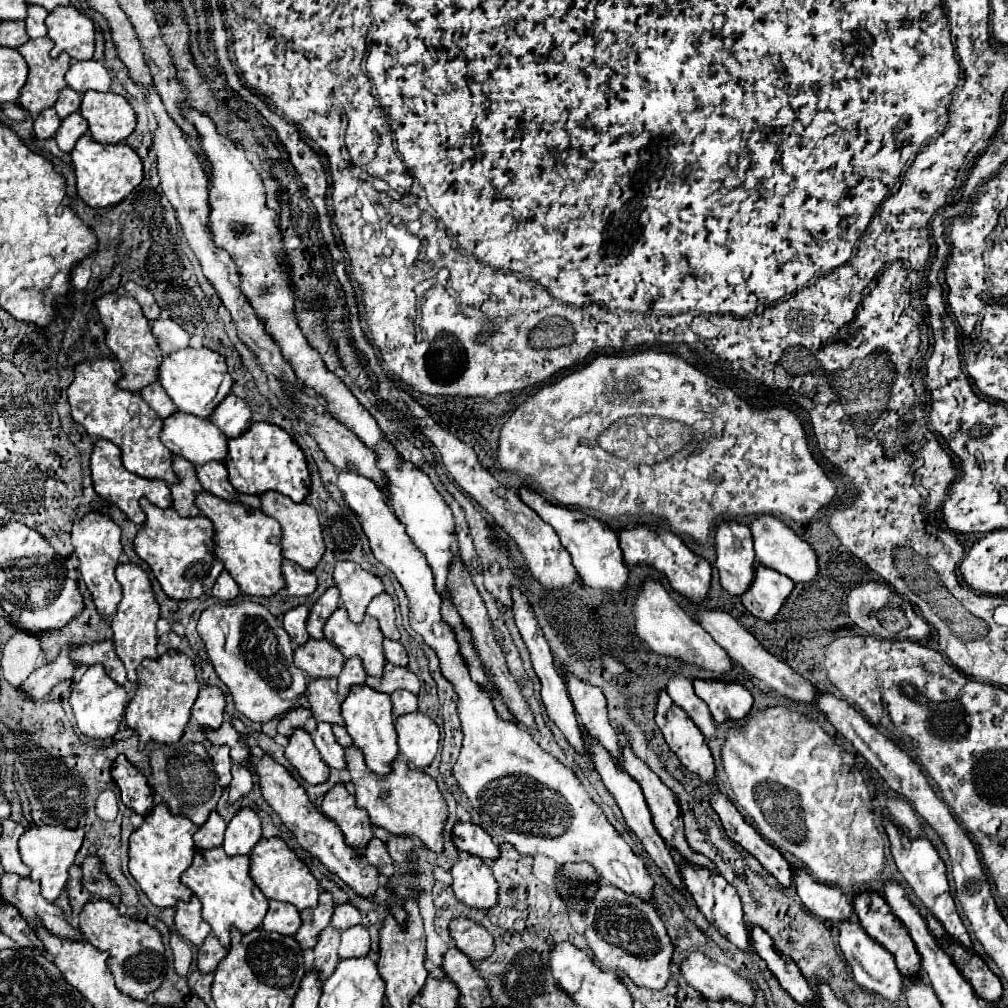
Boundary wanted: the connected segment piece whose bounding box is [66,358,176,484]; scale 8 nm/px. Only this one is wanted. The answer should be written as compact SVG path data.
M94 358L84 360L74 366L74 382L68 386L66 396L72 408L72 418L84 430L96 438L106 438L114 442L122 450L122 464L126 470L150 478L150 480L164 480L168 484L176 482L176 474L172 472L170 458L172 454L158 442L158 430L162 428L160 418L154 416L154 424L150 428L144 428L140 424L140 418L150 414L148 404L142 400L142 396L136 392L120 390L116 386L116 380L122 376L122 368L114 358Z

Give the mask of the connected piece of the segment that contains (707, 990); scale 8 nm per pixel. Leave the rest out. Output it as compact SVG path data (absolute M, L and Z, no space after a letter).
M690 952L688 958L680 964L680 974L708 1000L730 998L744 1006L754 1004L752 986L728 966L710 960L702 952Z

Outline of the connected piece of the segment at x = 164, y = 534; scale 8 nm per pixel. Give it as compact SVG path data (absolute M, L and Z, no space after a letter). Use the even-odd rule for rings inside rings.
M146 498L140 500L140 508L146 514L146 522L142 524L142 528L134 538L134 552L150 566L162 590L170 598L174 600L200 598L202 594L206 594L206 590L208 592L212 590L212 596L220 600L232 600L240 594L240 586L234 582L230 572L224 570L222 562L214 556L212 530L210 530L210 520L206 516L182 518L174 508L162 510L150 504Z

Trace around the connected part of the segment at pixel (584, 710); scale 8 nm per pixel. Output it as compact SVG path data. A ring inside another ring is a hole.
M568 678L568 694L574 702L576 714L580 716L580 724L586 734L596 740L600 746L610 750L614 762L622 764L622 748L618 744L618 732L610 726L606 716L606 698L600 688L584 684L582 680Z

